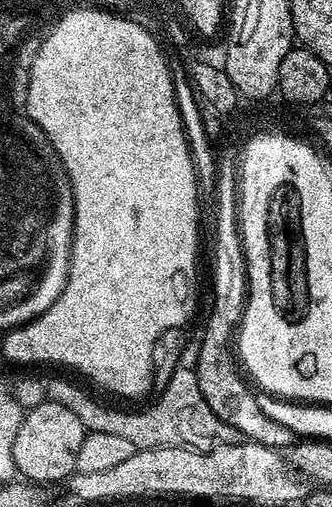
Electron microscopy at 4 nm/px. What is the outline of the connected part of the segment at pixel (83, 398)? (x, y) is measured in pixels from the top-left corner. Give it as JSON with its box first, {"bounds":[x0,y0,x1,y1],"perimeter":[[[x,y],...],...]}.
{"bounds":[45,367,244,450],"perimeter":[[[175,367],[162,397],[155,404],[147,406],[143,412],[117,412],[98,400],[93,400],[82,388],[77,388],[70,380],[45,381],[46,394],[49,399],[60,406],[68,406],[76,418],[86,427],[87,432],[100,434],[117,434],[128,438],[135,449],[143,448],[196,448],[209,450],[219,444],[240,444],[244,437],[232,426],[225,424],[216,414],[212,414],[212,406],[204,402],[204,394],[200,394],[200,382],[195,369]]]}

